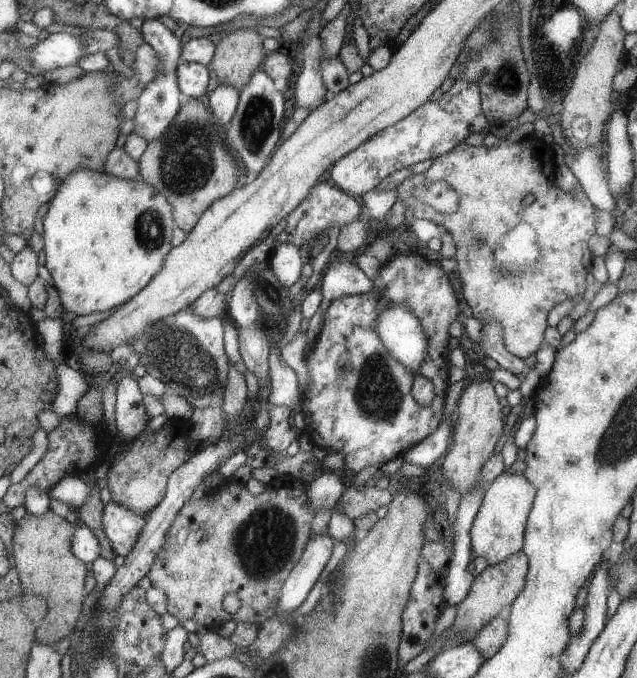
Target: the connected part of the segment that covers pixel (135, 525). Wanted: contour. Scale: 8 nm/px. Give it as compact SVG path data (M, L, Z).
M110 500L102 508L101 522L113 554L125 557L137 542L146 524L146 515L139 516L126 506Z

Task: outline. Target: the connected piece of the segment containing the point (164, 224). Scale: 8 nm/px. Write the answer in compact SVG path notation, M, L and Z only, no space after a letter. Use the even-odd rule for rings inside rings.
M79 169L70 172L69 176L62 180L62 184L63 186L59 186L57 191L54 192L51 200L48 200L48 208L44 216L41 217L42 237L44 240L41 250L41 260L51 275L54 287L57 289L60 298L61 306L68 315L68 318L72 317L74 313L78 316L91 312L103 312L137 295L154 278L159 268L162 267L166 256L169 254L169 248L171 248L169 242L171 242L171 230L173 230L174 221L172 208L166 196L163 196L163 193L157 192L155 187L147 184L139 177L135 179L122 179L108 175L105 171L99 172L89 169Z

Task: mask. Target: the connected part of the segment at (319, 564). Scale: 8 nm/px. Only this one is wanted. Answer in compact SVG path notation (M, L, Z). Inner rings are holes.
M326 531L314 534L306 543L301 558L295 564L293 570L287 575L285 583L278 592L278 603L274 614L295 610L317 580L327 559L331 556L331 548L334 544L331 535Z

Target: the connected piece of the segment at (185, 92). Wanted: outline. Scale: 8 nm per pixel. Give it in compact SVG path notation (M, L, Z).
M178 63L176 66L176 83L182 98L204 98L209 82L209 68L199 63Z

